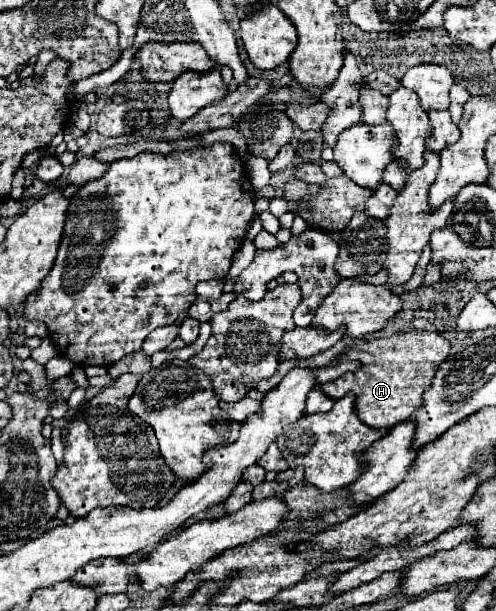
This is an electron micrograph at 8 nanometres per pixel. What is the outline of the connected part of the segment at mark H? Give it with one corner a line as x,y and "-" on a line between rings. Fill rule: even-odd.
435,331
397,333
387,339
355,341
347,349
347,357
359,361
361,367
355,373
341,375
333,383
325,383
321,391
331,399
339,399
349,391
355,393
355,411
359,419
373,429
391,429
421,407
423,391
429,387
437,367
447,359
449,351
449,341

